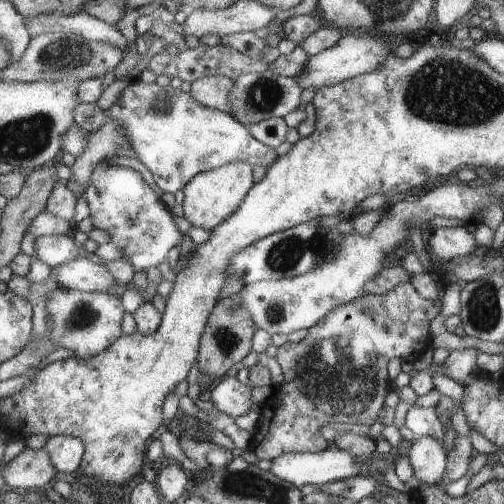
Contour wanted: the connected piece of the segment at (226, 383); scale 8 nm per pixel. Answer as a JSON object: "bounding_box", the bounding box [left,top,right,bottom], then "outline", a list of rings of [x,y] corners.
{"bounding_box":[207,377,253,418],"outline":[[[226,377],[207,394],[217,406],[218,411],[225,412],[234,418],[247,414],[253,406],[252,388],[241,383],[236,377]]]}

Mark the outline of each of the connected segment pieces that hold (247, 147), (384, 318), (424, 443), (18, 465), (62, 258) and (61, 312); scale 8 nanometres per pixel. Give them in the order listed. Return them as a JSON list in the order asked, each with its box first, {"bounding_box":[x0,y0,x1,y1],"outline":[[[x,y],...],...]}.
[{"bounding_box":[105,80,281,193],"outline":[[[137,80],[119,96],[119,102],[105,112],[117,120],[132,141],[132,150],[153,174],[155,184],[163,193],[184,190],[199,174],[227,164],[248,163],[267,170],[281,157],[277,150],[256,140],[249,126],[231,113],[225,113],[196,102],[190,93],[173,86],[145,84]]]},{"bounding_box":[253,281,441,461],"outline":[[[412,281],[399,284],[394,290],[391,290],[385,295],[362,295],[359,299],[351,303],[344,303],[342,306],[336,307],[324,320],[321,320],[315,327],[308,330],[307,335],[303,340],[297,344],[285,343],[280,346],[276,355],[276,360],[282,368],[284,374],[284,382],[281,385],[281,389],[278,392],[276,402],[270,407],[273,411],[273,415],[269,421],[259,428],[259,431],[254,436],[253,452],[256,457],[260,459],[266,459],[269,461],[275,461],[277,458],[284,456],[285,454],[294,453],[319,453],[321,450],[325,451],[329,449],[329,440],[323,437],[322,429],[327,423],[354,423],[354,424],[366,424],[373,425],[375,420],[377,421],[377,414],[379,410],[386,405],[387,396],[390,395],[393,389],[393,382],[389,378],[389,364],[396,359],[401,362],[415,362],[419,356],[422,356],[431,348],[430,343],[430,325],[431,322],[440,316],[441,312],[441,298],[438,300],[426,300],[418,289],[412,284]]]},{"bounding_box":[409,435,448,485],"outline":[[[429,435],[416,437],[409,450],[410,464],[414,474],[426,484],[437,485],[448,468],[448,455],[443,444]]]},{"bounding_box":[2,446,59,492],"outline":[[[45,446],[38,450],[26,449],[6,464],[2,470],[6,488],[15,492],[38,492],[53,482],[59,474]]]},{"bounding_box":[35,235,81,269],"outline":[[[52,235],[36,240],[35,258],[55,269],[81,258],[81,248],[75,238]]]},{"bounding_box":[47,287,125,359],"outline":[[[59,287],[47,302],[47,323],[49,321],[52,323],[52,330],[49,333],[58,343],[58,347],[70,350],[73,357],[90,359],[91,356],[107,351],[107,348],[124,336],[123,330],[121,330],[123,318],[125,318],[125,308],[123,308],[121,300],[110,293],[77,291]]]}]

